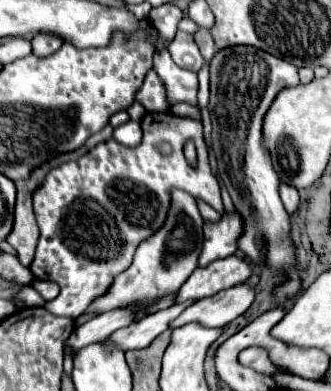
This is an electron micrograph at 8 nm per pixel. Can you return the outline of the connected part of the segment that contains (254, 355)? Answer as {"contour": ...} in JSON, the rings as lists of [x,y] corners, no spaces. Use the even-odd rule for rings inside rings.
{"contour":[[[249,347],[249,349],[243,349],[241,353],[239,353],[239,363],[241,365],[245,365],[245,367],[251,367],[251,369],[255,369],[255,371],[259,371],[259,373],[273,373],[273,371],[277,371],[277,367],[271,367],[271,361],[269,361],[269,357],[267,357],[267,351],[265,349],[261,349],[261,347]]]}

